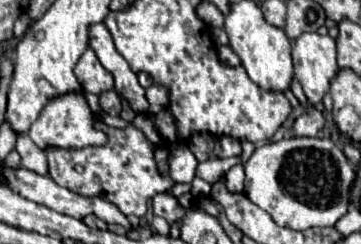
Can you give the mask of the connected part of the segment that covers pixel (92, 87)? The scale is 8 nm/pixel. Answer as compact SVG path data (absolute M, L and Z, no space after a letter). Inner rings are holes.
M87 48L75 66L75 76L85 92L101 94L113 88L113 76L101 66L95 52Z

